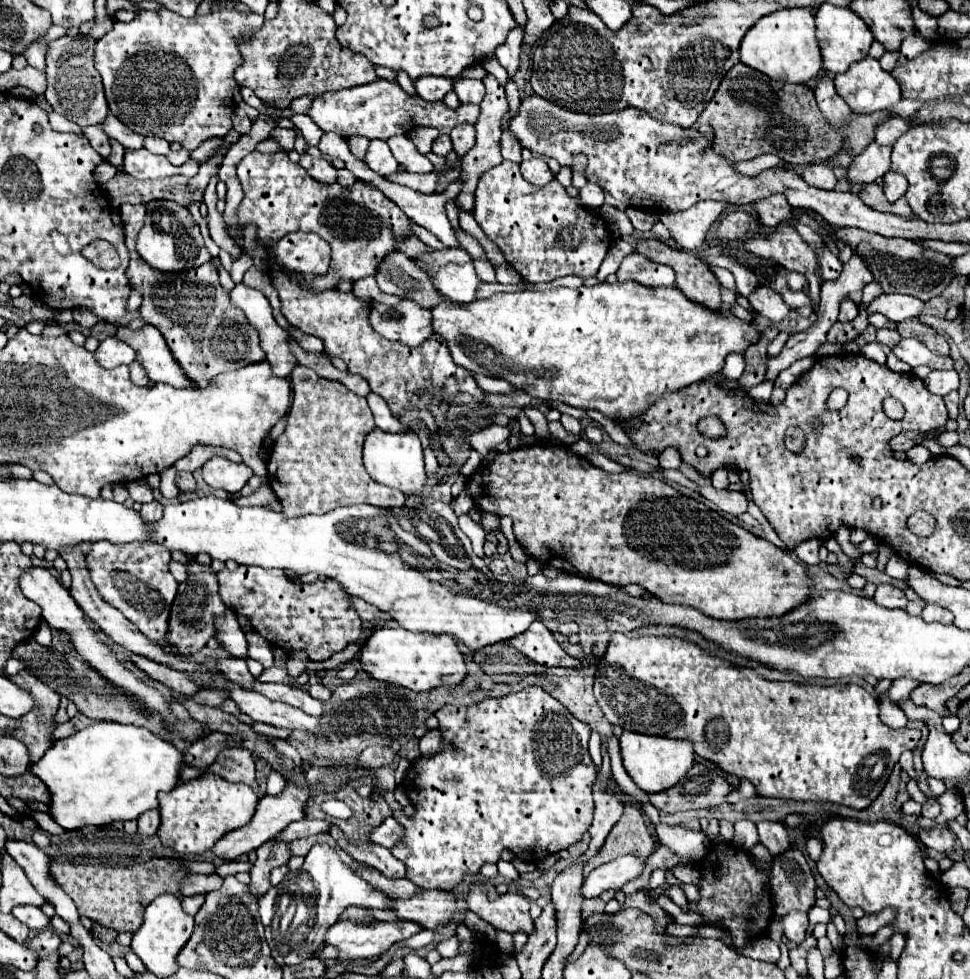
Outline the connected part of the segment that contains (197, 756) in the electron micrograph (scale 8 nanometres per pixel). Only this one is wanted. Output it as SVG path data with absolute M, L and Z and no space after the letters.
M210 733L204 739L198 739L194 745L190 745L184 757L186 763L204 769L210 763L214 763L216 755L226 747L240 747L240 739L232 739L230 735L222 735L222 733Z

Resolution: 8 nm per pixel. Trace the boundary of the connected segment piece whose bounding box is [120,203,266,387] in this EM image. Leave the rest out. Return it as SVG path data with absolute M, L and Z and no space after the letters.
M124 203L120 207L122 227L126 233L126 247L130 251L130 265L126 269L126 277L134 289L138 289L144 297L140 305L140 315L146 323L156 325L164 335L170 351L176 361L182 365L186 375L192 381L198 381L200 387L206 387L218 373L234 371L236 367L246 367L250 363L264 361L262 347L258 343L256 329L248 323L246 315L232 307L228 301L228 293L222 289L218 281L218 271L214 263L204 263L202 267L182 271L176 275L162 275L150 269L134 249L136 235L144 225L144 205Z

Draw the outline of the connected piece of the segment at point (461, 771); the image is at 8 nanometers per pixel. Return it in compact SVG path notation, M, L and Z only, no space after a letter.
M534 685L534 687L526 687L518 693L500 697L500 699L484 699L482 703L470 705L470 707L444 705L440 711L436 711L436 719L440 721L440 731L442 731L446 745L454 745L456 749L444 749L442 753L438 753L434 757L420 757L410 765L410 769L406 771L406 777L402 781L402 789L408 793L412 805L416 807L416 813L414 813L414 817L407 817L404 814L394 815L394 818L404 825L406 835L400 841L400 845L396 845L392 849L392 855L406 865L406 869L408 869L406 877L412 883L416 883L418 887L424 887L424 889L446 889L448 891L448 889L458 887L466 875L476 875L482 865L498 863L502 849L512 851L522 861L538 861L538 859L542 859L550 853L558 853L582 839L584 831L588 831L588 827L592 825L592 815L594 815L592 787L596 781L596 767L592 765L590 755L588 755L590 727L586 723L578 721L576 717L572 717L560 701L556 701L552 695L548 695L542 687Z

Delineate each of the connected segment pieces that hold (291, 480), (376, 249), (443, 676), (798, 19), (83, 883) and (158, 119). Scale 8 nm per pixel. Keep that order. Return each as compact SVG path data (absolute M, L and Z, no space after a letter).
M294 365L290 373L292 383L292 407L288 413L288 425L284 433L276 439L274 451L268 461L268 483L282 503L282 511L288 517L296 515L324 515L342 505L368 503L376 507L402 507L404 493L396 493L386 485L378 485L362 465L362 445L370 431L374 431L374 417L364 397L352 393L340 381L330 381L320 377L314 369L304 365Z
M252 151L248 153L236 167L238 171L238 179L244 191L244 199L236 211L238 217L238 227L232 229L230 225L226 225L228 235L236 241L242 243L244 239L244 227L248 223L256 225L256 241L268 249L272 249L274 243L278 243L278 239L282 239L282 235L290 233L290 231L312 231L316 235L320 235L324 241L330 243L332 247L332 261L330 261L330 269L326 275L322 277L314 277L310 283L310 291L318 293L318 291L328 291L328 289L336 289L340 281L358 281L362 277L368 275L376 275L378 265L382 263L382 259L386 255L390 255L392 251L396 251L396 241L400 237L412 237L412 219L408 219L396 203L392 203L376 185L366 183L366 181L356 181L350 187L350 197L326 197L324 185L318 183L316 179L312 179L304 167L300 167L298 163L292 163L288 159L288 153L280 151L280 153L260 153L260 151Z
M376 627L360 651L360 663L370 677L408 687L416 693L442 685L460 685L468 675L464 655L452 635L412 633L402 627Z
M782 9L770 15L764 15L754 23L742 39L740 59L752 69L770 75L770 79L788 81L788 83L806 83L818 75L822 69L820 47L816 41L816 25L810 9Z
M150 859L132 867L104 867L104 865L70 865L52 861L50 873L56 883L72 897L80 915L112 927L116 931L136 931L142 923L144 909L160 893L180 895L180 879L186 869L168 859Z
M162 9L162 11L142 11L140 15L136 15L130 23L122 23L122 21L114 21L114 27L102 37L98 39L96 43L96 55L94 55L94 61L96 61L96 69L98 73L102 75L102 81L104 81L104 93L106 93L106 101L108 101L108 107L110 107L110 113L120 119L126 127L130 127L134 133L140 133L140 135L154 135L154 137L162 137L166 141L176 141L180 143L182 147L186 149L196 149L204 139L210 139L210 137L224 137L230 129L232 129L232 111L234 111L234 101L232 101L232 91L236 87L236 81L234 81L234 71L236 67L242 65L242 55L236 47L238 39L240 37L248 37L250 31L254 29L260 29L264 23L264 17L262 15L256 15L256 13L250 13L250 15L244 15L244 13L238 13L238 11L232 11L232 9L224 9L224 11L216 11L216 13L208 13L208 15L194 15L190 19L174 13L174 11L168 11L168 9Z

